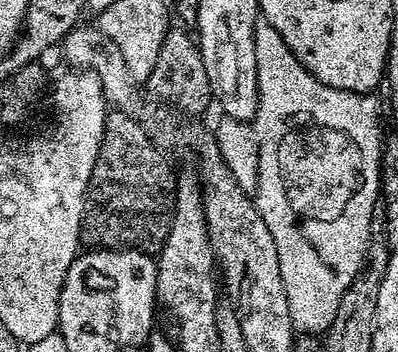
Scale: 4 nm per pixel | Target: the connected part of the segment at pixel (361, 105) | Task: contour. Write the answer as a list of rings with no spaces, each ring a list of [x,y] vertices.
[[[261,16],[255,25],[255,51],[259,107],[250,120],[224,117],[223,123],[214,127],[215,142],[229,172],[244,192],[253,195],[261,220],[273,232],[292,326],[319,336],[333,324],[342,294],[353,282],[370,242],[373,204],[381,196],[379,102],[374,93],[358,94],[321,84],[277,36],[277,28]]]

